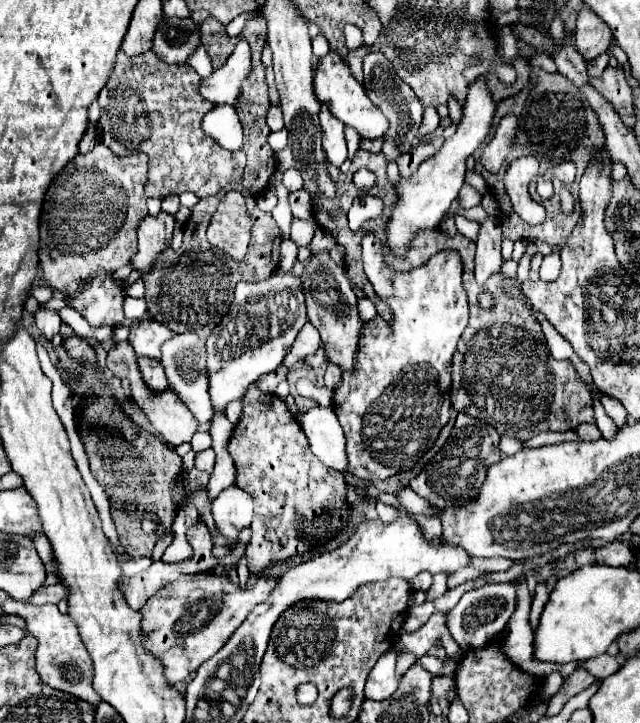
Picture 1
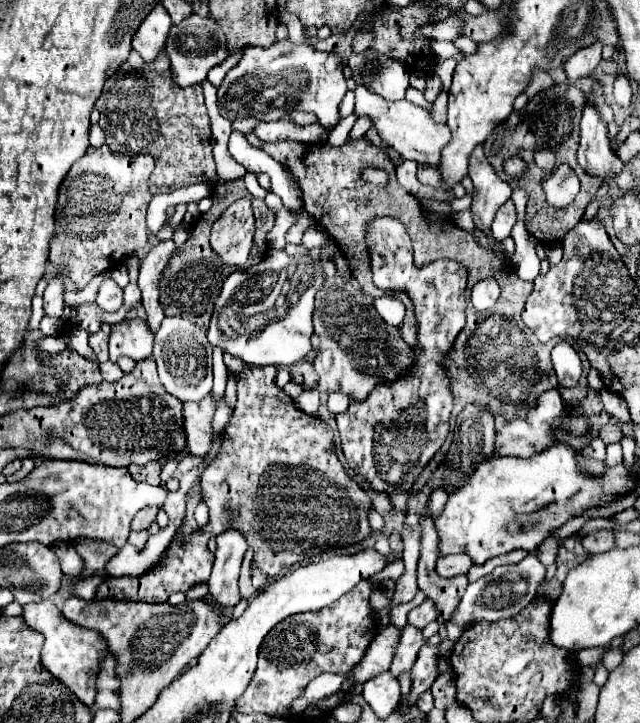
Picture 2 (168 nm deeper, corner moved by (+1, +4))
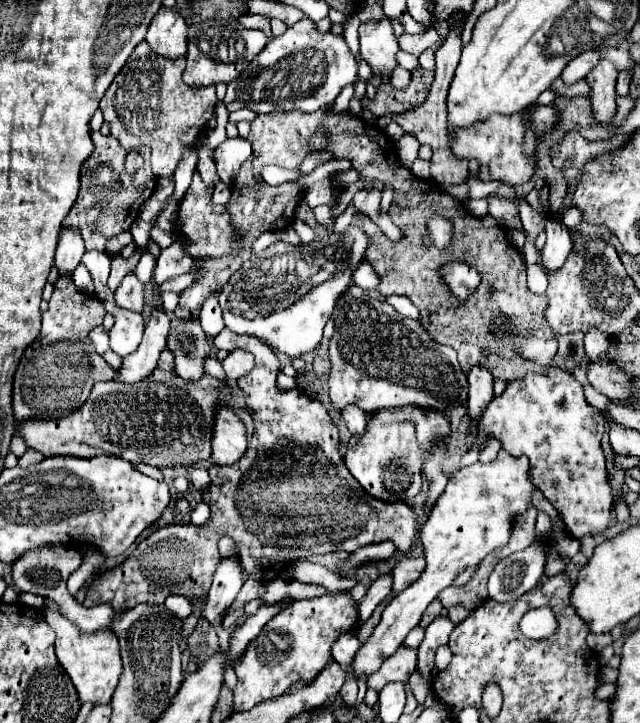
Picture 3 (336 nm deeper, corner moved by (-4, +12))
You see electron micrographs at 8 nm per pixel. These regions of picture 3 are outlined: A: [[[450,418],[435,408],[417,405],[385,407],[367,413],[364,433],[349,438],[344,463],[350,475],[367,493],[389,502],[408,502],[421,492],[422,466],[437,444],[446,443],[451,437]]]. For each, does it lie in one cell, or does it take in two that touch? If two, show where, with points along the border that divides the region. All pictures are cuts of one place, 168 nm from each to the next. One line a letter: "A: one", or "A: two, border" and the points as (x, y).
A: one

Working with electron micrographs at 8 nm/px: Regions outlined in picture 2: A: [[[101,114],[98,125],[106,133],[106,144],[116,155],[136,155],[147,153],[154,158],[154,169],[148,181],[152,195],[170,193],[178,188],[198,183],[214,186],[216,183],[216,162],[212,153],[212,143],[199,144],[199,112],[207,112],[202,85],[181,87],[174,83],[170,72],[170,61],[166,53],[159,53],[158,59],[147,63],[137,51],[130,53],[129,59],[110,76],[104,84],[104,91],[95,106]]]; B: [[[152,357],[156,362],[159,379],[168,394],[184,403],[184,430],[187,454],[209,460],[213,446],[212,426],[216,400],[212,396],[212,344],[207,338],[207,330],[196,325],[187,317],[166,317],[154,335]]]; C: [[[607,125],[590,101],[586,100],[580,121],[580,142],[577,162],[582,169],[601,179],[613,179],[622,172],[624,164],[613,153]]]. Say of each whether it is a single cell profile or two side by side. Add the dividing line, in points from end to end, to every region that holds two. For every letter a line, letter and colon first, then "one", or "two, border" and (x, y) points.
A: one
B: two, border (211, 393), (208, 393), (199, 400), (187, 400), (184, 403)
C: one

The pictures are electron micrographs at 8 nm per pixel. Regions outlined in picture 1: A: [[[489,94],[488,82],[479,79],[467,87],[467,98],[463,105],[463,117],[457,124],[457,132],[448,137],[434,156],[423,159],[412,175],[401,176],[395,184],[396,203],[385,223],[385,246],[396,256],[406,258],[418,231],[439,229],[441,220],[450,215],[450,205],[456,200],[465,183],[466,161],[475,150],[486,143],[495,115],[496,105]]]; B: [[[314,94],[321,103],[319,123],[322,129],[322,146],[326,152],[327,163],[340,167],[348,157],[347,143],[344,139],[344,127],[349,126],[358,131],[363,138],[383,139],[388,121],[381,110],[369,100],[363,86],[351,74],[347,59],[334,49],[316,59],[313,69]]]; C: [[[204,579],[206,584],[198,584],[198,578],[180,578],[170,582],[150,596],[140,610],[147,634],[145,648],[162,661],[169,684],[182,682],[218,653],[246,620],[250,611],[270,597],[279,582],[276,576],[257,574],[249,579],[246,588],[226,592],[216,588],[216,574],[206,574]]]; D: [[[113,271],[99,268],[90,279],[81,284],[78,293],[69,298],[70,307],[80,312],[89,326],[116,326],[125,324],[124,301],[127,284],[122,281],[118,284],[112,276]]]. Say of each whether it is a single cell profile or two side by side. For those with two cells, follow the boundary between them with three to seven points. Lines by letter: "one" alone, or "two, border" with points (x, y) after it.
A: one
B: two, border (321, 105), (324, 104), (345, 125)
C: one
D: one

